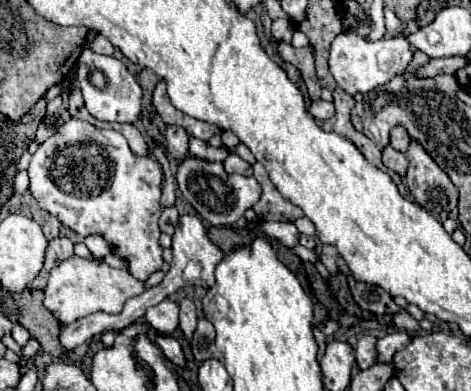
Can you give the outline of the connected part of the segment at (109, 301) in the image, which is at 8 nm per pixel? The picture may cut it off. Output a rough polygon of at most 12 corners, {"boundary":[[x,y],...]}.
{"boundary":[[72,255],[50,271],[44,305],[62,325],[118,313],[144,283]]}

